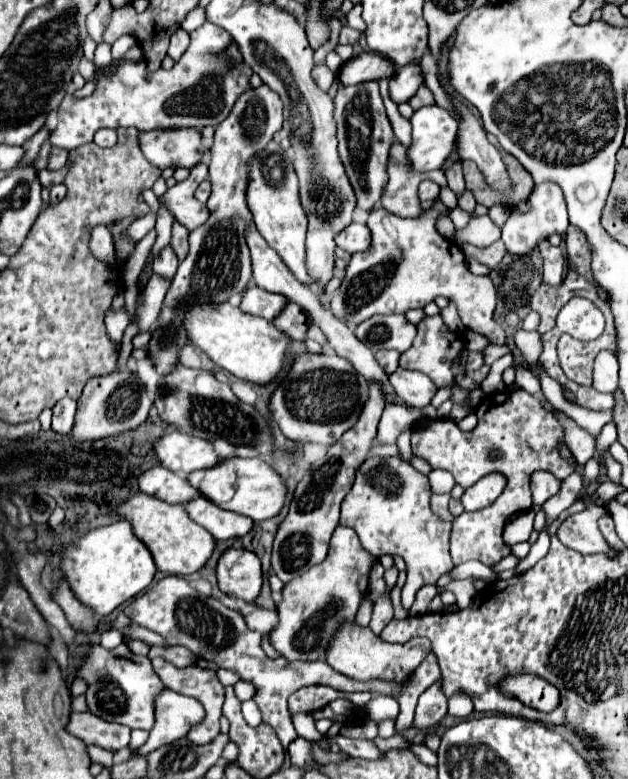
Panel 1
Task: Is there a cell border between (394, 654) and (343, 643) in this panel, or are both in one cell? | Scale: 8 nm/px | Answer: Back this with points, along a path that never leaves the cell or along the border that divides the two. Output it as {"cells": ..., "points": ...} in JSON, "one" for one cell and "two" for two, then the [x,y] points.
{"cells":"one","points":[[367,649]]}

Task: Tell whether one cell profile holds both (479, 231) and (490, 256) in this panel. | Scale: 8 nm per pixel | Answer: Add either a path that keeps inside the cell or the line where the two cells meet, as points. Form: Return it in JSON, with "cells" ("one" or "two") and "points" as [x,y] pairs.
{"cells":"two","points":[[463,247],[466,244],[471,244],[472,246],[485,248],[502,238]]}

